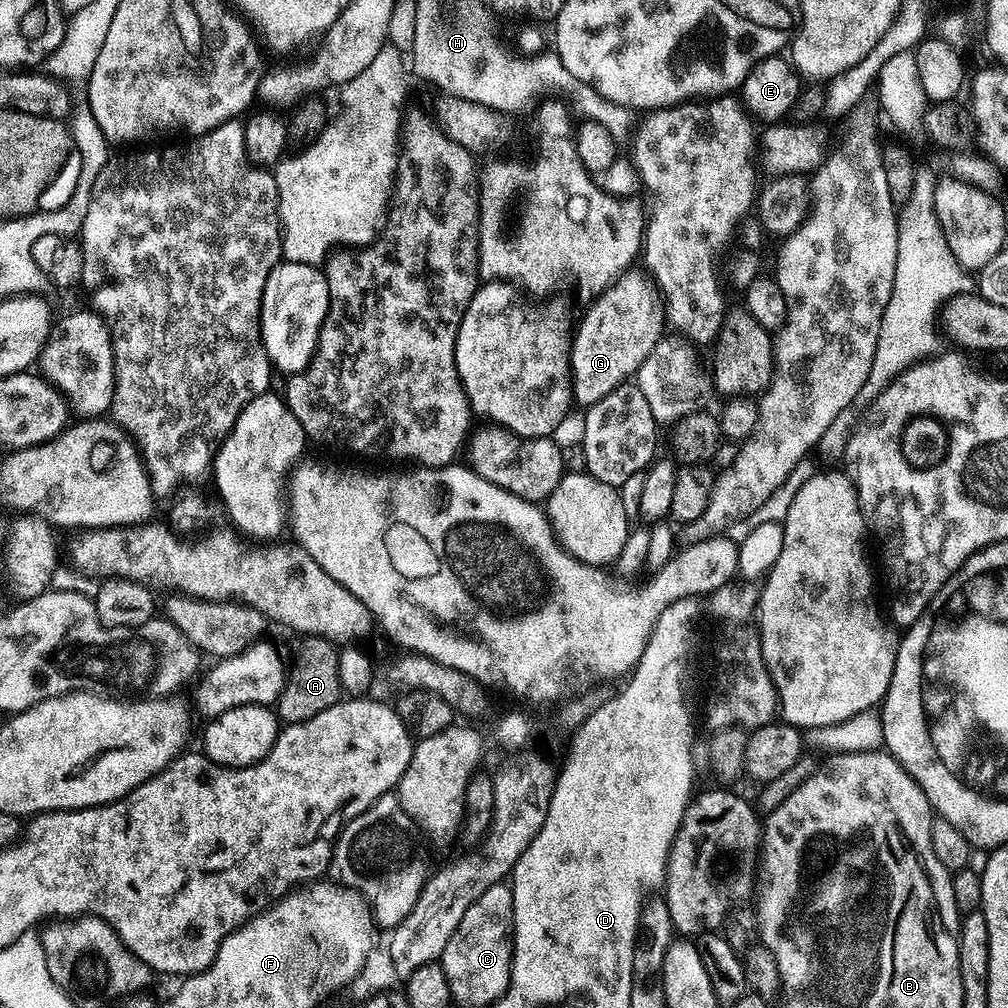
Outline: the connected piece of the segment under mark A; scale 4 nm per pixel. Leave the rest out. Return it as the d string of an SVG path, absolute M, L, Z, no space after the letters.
M304 636L300 649L296 652L296 661L291 661L287 684L274 704L274 711L285 725L306 722L314 718L314 714L322 714L322 710L330 710L330 706L340 703L342 689L338 678L337 645L331 644L326 638Z

